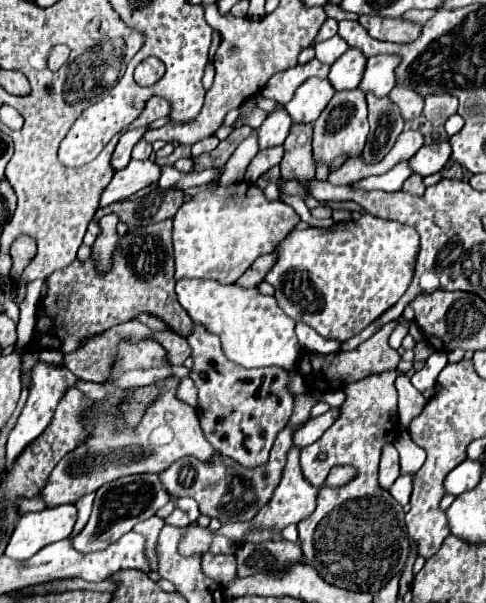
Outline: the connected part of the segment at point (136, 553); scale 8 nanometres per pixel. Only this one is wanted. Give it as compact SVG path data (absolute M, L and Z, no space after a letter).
M127 532L103 552L83 556L83 580L87 582L103 582L117 570L129 568L141 570L145 574L151 572L149 560L145 558L145 536L137 532Z

